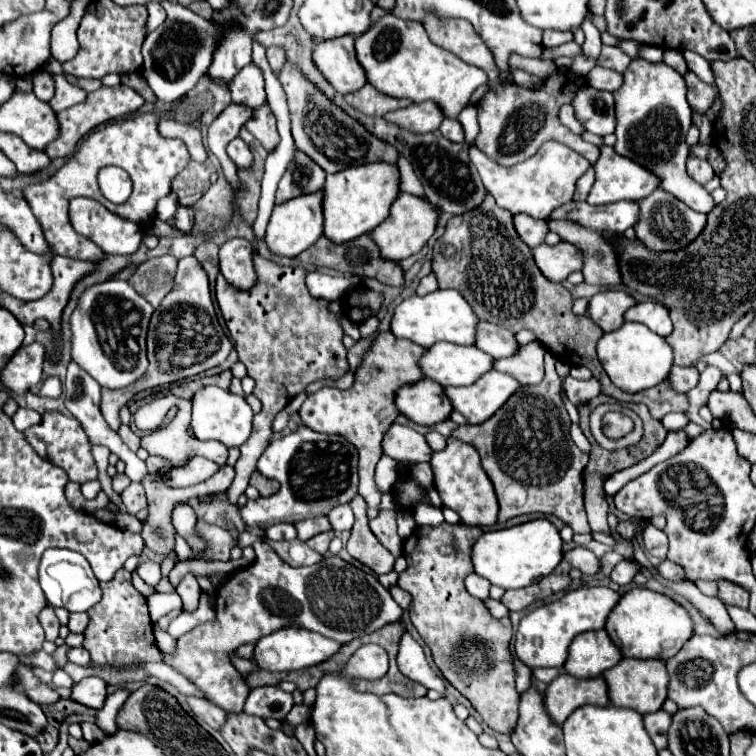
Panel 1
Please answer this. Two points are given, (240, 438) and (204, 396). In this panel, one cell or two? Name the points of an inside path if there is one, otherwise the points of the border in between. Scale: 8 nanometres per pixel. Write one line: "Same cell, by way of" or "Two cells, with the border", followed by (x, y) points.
Same cell, by way of (234, 433)

